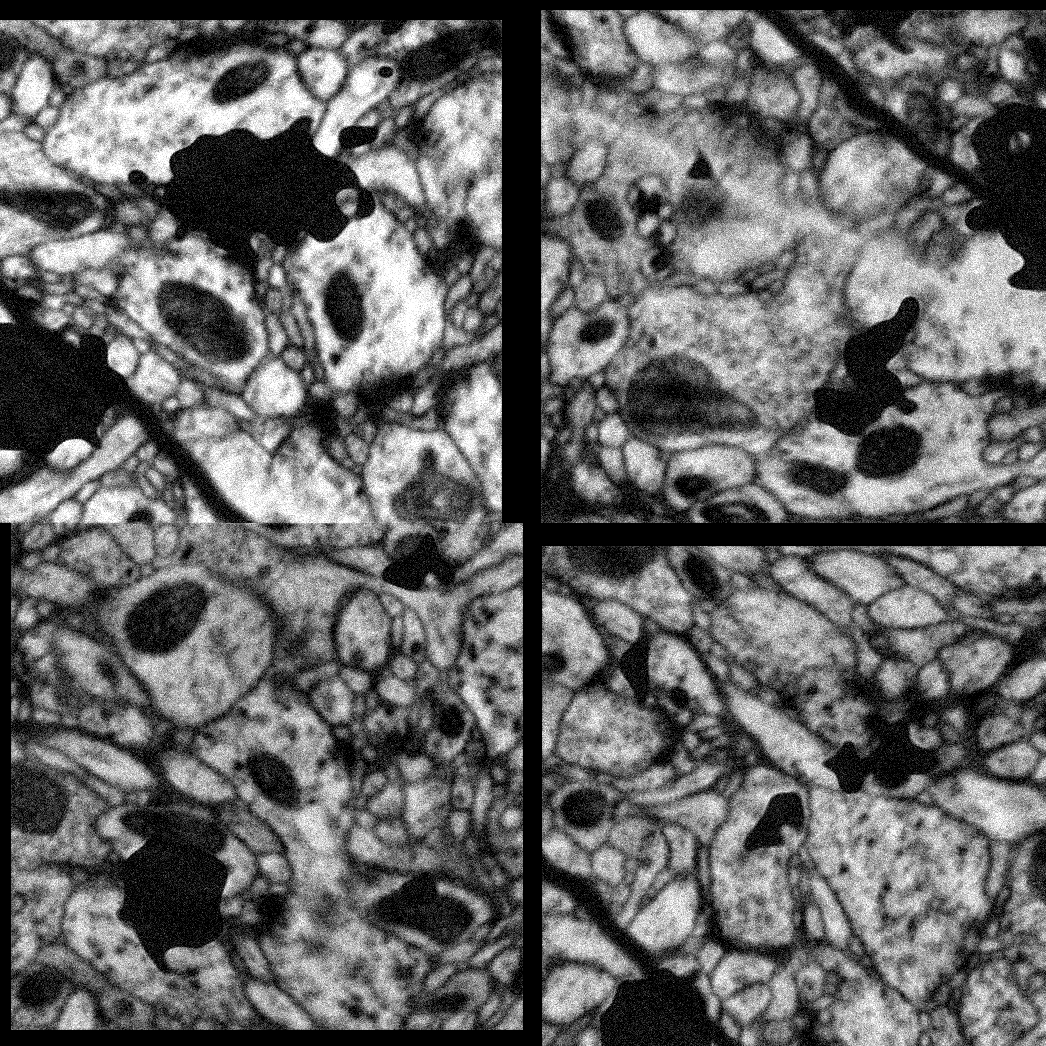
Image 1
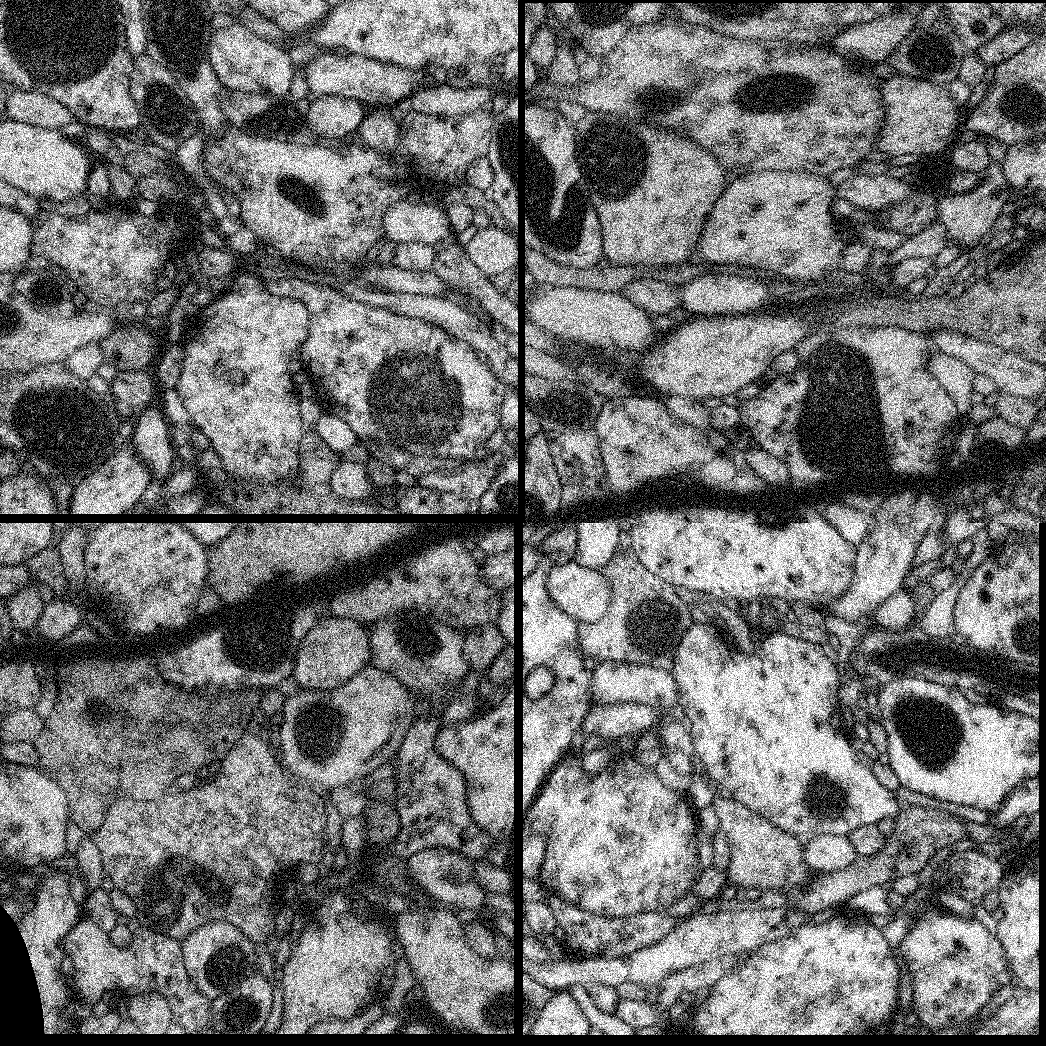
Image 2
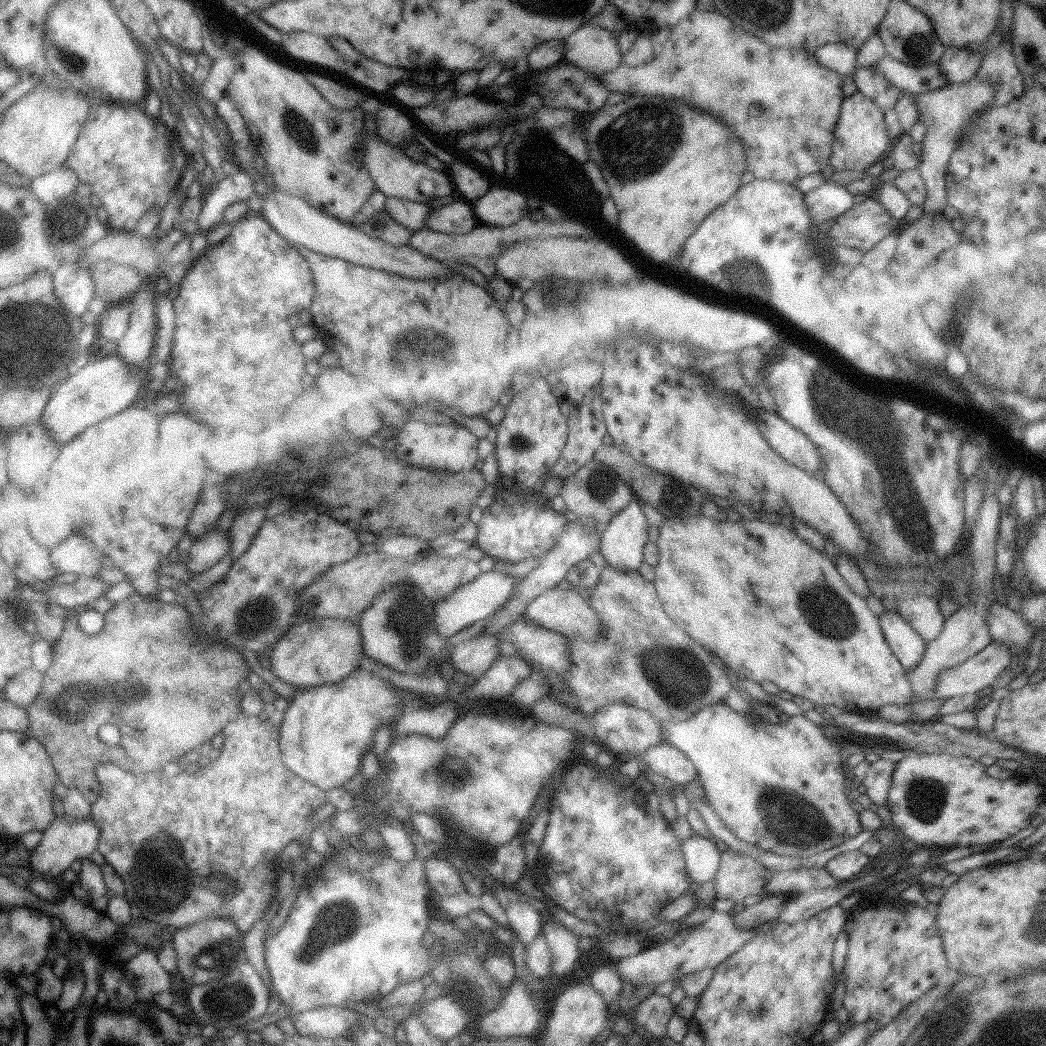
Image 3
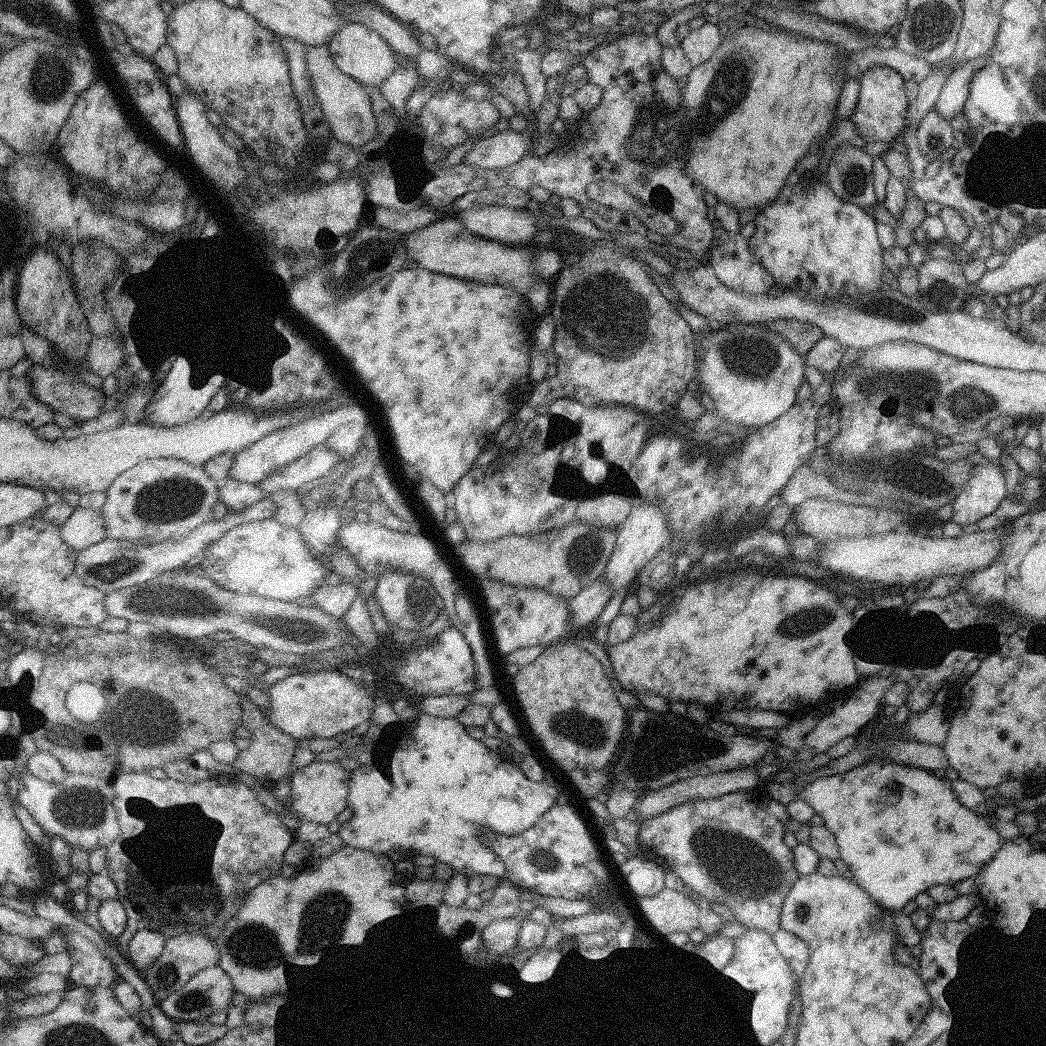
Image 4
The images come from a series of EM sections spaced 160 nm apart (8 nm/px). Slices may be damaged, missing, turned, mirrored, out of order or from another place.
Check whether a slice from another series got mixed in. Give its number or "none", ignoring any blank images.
none

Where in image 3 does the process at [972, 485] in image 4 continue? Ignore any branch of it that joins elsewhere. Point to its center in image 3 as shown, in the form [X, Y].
[966, 634]

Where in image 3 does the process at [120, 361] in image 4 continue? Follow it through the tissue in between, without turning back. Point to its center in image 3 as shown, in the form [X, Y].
[74, 285]

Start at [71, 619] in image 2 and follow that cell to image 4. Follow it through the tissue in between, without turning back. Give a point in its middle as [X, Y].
[86, 530]

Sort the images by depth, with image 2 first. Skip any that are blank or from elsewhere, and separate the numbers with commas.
2, 3, 1, 4

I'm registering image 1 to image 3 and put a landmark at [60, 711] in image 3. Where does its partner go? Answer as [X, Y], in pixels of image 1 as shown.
[607, 215]

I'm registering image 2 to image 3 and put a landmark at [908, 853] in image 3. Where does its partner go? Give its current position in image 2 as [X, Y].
[934, 826]

